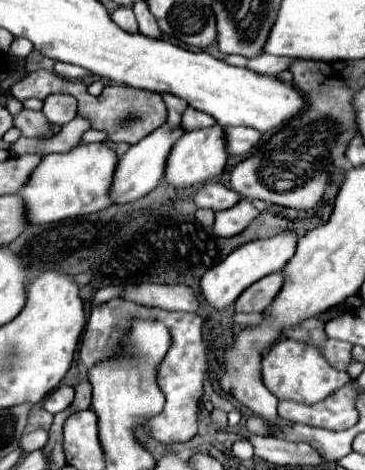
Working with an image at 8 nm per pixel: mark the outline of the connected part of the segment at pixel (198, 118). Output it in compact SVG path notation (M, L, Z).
M188 107L188 109L184 111L184 115L182 115L182 125L184 125L186 131L198 129L198 127L204 129L204 127L210 127L212 123L216 123L212 117L208 117L206 113L200 113L200 111L192 109L192 107Z

